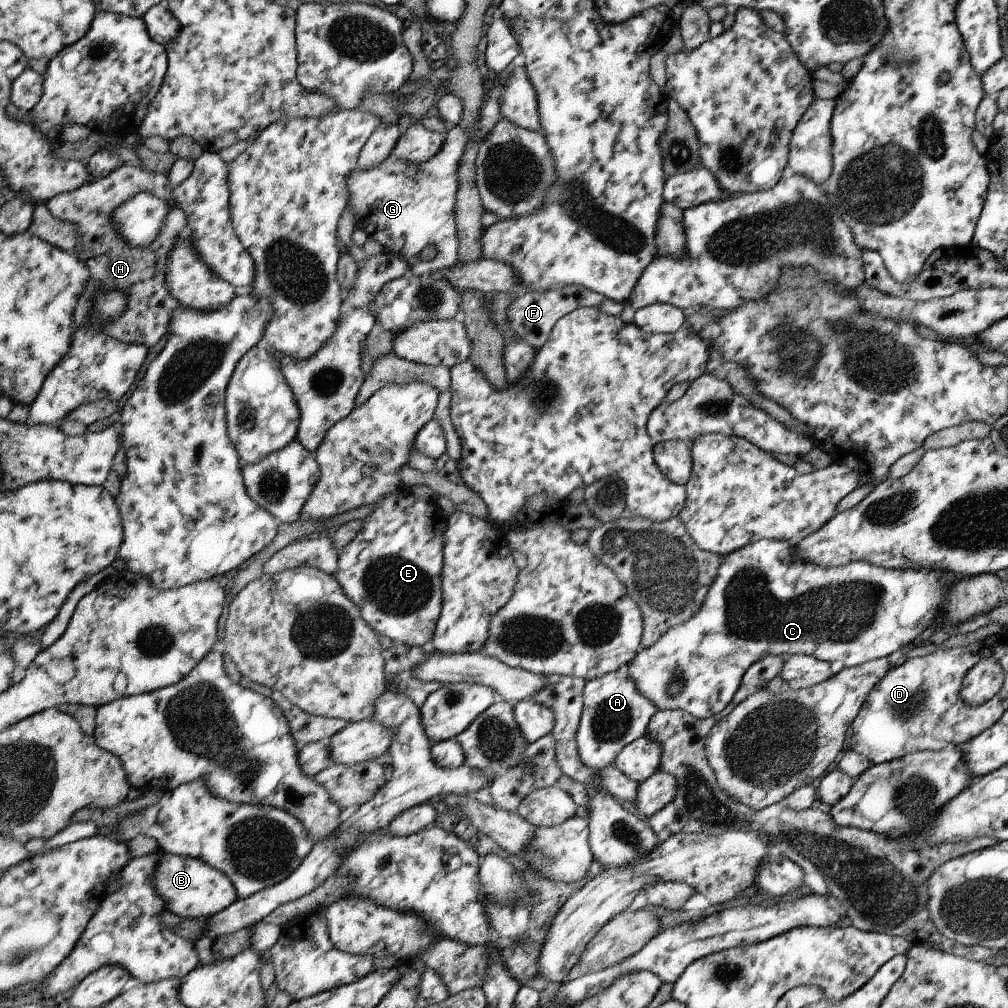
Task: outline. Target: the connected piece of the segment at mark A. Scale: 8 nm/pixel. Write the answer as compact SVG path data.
M618 670L586 680L582 696L584 707L576 732L576 743L580 760L594 770L613 765L628 744L647 735L650 723L658 712L656 706L639 692L631 676L620 676Z

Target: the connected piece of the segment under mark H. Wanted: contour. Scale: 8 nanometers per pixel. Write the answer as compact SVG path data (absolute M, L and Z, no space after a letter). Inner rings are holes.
M123 164L111 175L98 181L91 180L79 191L56 196L48 202L56 218L62 218L64 222L78 226L80 246L76 248L75 253L85 258L85 264L91 270L87 291L80 296L80 303L76 308L76 331L80 328L96 328L106 332L115 340L125 344L144 344L146 348L160 342L160 338L166 332L171 332L173 315L180 310L181 305L168 288L168 262L171 260L176 244L179 243L181 234L187 231L187 214L181 208L172 208L167 224L159 232L155 242L148 248L134 248L120 238L112 220L112 212L116 211L116 206L124 204L126 200L134 198L140 192L152 192L156 196L163 197L164 200L170 200L172 190L171 182L164 174ZM104 290L124 292L124 296L127 296L126 310L118 318L108 322L96 320L96 294Z

